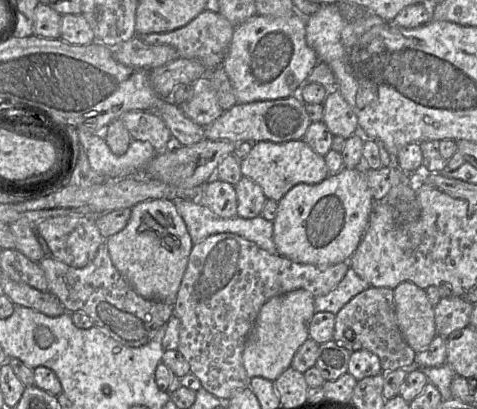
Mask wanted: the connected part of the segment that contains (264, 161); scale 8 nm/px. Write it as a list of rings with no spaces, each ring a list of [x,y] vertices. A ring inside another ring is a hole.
[[[302,139],[286,142],[261,141],[253,144],[246,157],[239,160],[242,176],[256,182],[269,200],[279,202],[294,186],[321,183],[329,176],[323,156],[317,154]]]

